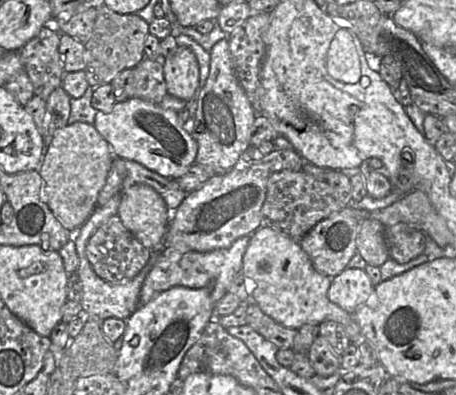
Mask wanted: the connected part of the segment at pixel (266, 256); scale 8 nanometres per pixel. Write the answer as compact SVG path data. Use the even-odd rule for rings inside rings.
M261 226L250 235L241 272L251 282L250 302L256 303L264 314L281 325L299 329L305 324L319 325L330 320L341 324L350 342L357 347L365 340L352 314L328 299L332 278L314 268L299 242L269 227Z

